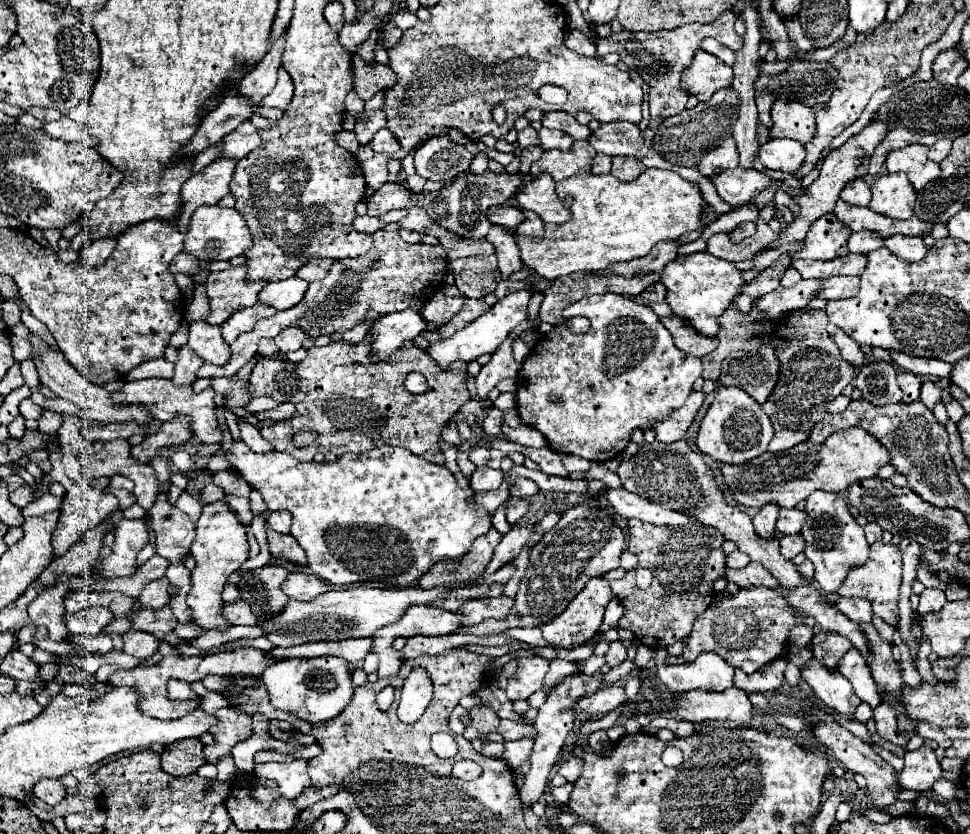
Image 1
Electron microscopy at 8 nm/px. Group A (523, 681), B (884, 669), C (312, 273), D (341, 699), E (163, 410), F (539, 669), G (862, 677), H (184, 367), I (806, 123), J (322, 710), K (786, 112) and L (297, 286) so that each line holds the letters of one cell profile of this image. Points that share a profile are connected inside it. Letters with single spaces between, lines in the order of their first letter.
A F
B
C
D J
E
G
H
I K
L

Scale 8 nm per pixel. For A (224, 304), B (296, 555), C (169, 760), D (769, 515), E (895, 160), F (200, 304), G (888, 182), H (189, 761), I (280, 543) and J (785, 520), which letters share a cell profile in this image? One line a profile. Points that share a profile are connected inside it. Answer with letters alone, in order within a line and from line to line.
A
B I
C H
D
E
F
G
J

